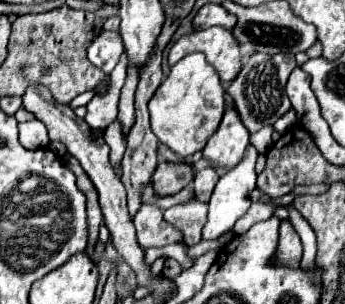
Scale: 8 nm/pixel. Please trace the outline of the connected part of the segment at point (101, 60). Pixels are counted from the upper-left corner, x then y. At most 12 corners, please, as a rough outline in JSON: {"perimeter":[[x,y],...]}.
{"perimeter":[[101,32],[87,58],[103,72],[111,72],[123,52],[117,32]]}

